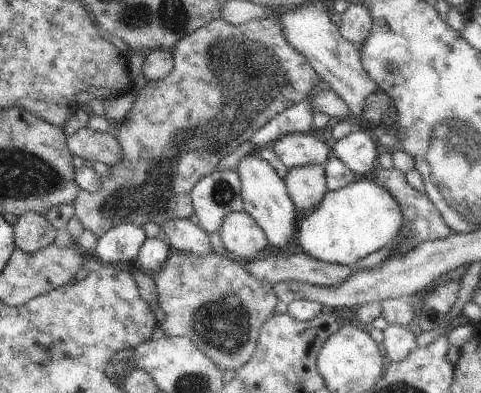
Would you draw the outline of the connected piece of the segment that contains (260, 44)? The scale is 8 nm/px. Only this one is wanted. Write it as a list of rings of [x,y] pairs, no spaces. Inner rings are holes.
[[[221,17],[212,20],[207,23],[207,26],[202,26],[182,38],[174,48],[171,50],[174,58],[173,72],[155,82],[149,82],[139,92],[137,92],[137,100],[135,100],[132,108],[125,116],[121,125],[114,129],[115,138],[121,146],[121,160],[110,167],[110,174],[108,176],[101,176],[101,190],[94,192],[80,191],[76,198],[76,215],[79,217],[83,224],[83,228],[91,230],[97,237],[102,237],[108,230],[111,230],[114,226],[123,223],[133,223],[137,226],[145,226],[147,222],[155,222],[159,227],[165,224],[165,220],[175,220],[175,218],[191,218],[194,213],[194,206],[191,198],[191,190],[200,178],[211,174],[220,161],[232,154],[238,146],[244,142],[249,141],[251,136],[257,132],[260,128],[263,128],[265,124],[270,122],[278,114],[297,106],[300,102],[303,102],[305,98],[313,92],[313,88],[322,82],[320,76],[315,72],[315,69],[303,54],[299,54],[289,42],[287,38],[283,36],[283,30],[281,30],[281,24],[277,22],[274,17],[255,18],[241,24],[241,26],[235,26],[225,22]]]

